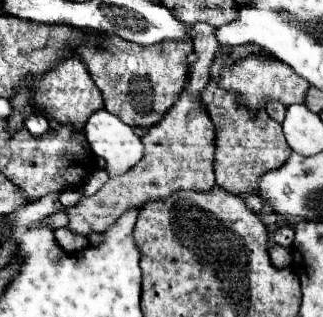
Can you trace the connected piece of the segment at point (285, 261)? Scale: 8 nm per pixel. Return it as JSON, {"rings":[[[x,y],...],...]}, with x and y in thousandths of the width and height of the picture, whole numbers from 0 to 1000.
{"rings":[[[839,776],[839,795],[833,795],[833,808],[839,808],[839,833],[851,839],[851,845],[889,845],[895,833],[901,833],[901,789],[889,789],[889,782],[876,782],[876,776]]]}

